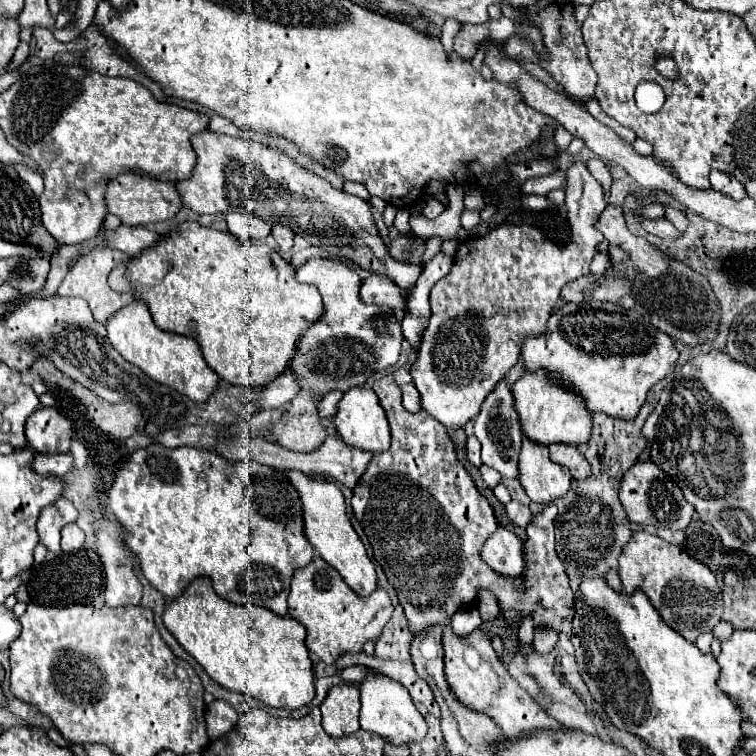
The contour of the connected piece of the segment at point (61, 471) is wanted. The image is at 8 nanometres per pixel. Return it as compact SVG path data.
M38 453L34 457L34 469L42 475L66 475L68 471L74 469L74 459L70 453L62 455L48 455L48 453Z

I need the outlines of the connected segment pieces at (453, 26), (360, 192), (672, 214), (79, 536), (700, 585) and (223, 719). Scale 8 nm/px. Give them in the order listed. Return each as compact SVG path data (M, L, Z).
M446 19L446 21L444 21L440 39L442 39L442 45L444 45L444 49L446 49L448 53L452 51L452 41L454 41L454 37L458 35L458 31L460 31L460 21L456 21L456 19Z
M344 181L344 191L346 191L346 193L350 193L350 195L356 195L356 197L360 197L360 199L370 199L370 193L368 193L368 191L366 191L366 187L364 187L364 185L360 185L360 183Z
M668 207L666 209L666 219L678 229L678 231L686 231L686 227L688 227L688 219L684 217L684 213L682 211L678 211L678 209L674 209L674 207Z
M76 523L66 525L62 529L62 551L64 553L74 553L82 547L84 547L84 531Z
M636 533L624 545L618 563L622 589L626 593L642 589L664 623L688 641L696 641L700 633L712 631L714 625L722 621L722 589L718 577L706 565L692 559L680 545L670 545L648 533L644 533L644 537Z
M214 701L206 709L206 725L210 739L226 735L238 723L238 711L228 701Z

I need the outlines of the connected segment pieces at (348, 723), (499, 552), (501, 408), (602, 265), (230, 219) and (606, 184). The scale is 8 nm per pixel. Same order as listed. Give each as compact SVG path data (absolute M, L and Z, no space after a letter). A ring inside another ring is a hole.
M346 683L330 687L326 699L320 705L320 711L322 711L322 727L328 735L342 737L358 731L360 697L356 685Z
M498 527L498 531L488 537L480 555L496 573L502 575L516 577L524 569L522 539L506 527Z
M502 379L482 403L482 409L478 417L474 419L474 435L482 443L482 463L484 465L496 469L502 477L508 477L508 479L518 477L518 455L520 455L520 443L522 443L524 433L518 421L518 413L514 409L512 387L506 383L506 379Z
M598 253L592 261L592 273L596 275L604 275L610 267L610 255L608 253Z
M228 213L226 215L226 223L228 223L228 231L232 235L238 235L242 239L250 239L250 241L260 241L266 239L270 235L270 223L260 219L254 213Z
M598 158L590 159L587 163L587 168L590 173L601 182L605 191L605 200L607 201L610 197L610 187L613 183L610 172L605 164Z

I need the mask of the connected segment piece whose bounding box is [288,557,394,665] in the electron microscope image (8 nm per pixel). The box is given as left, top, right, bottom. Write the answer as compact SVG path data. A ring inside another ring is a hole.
M314 557L310 565L296 569L292 577L292 589L288 595L288 607L290 615L300 621L306 627L306 647L308 651L332 665L340 655L348 651L362 651L362 645L368 639L376 639L382 635L384 625L390 621L390 615L394 611L390 597L384 591L374 591L366 601L362 601L338 575L334 567L330 567L322 557ZM302 587L310 589L306 591L306 603L302 605Z

